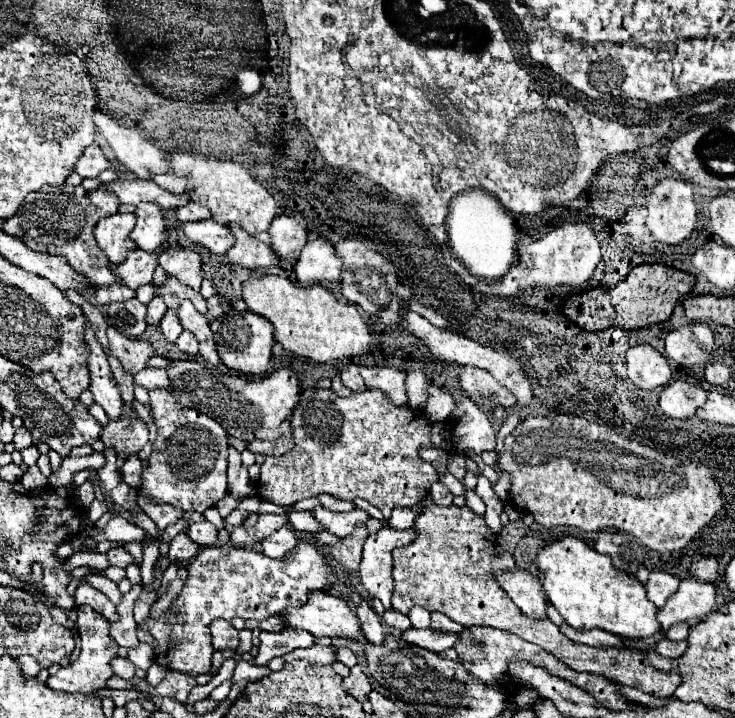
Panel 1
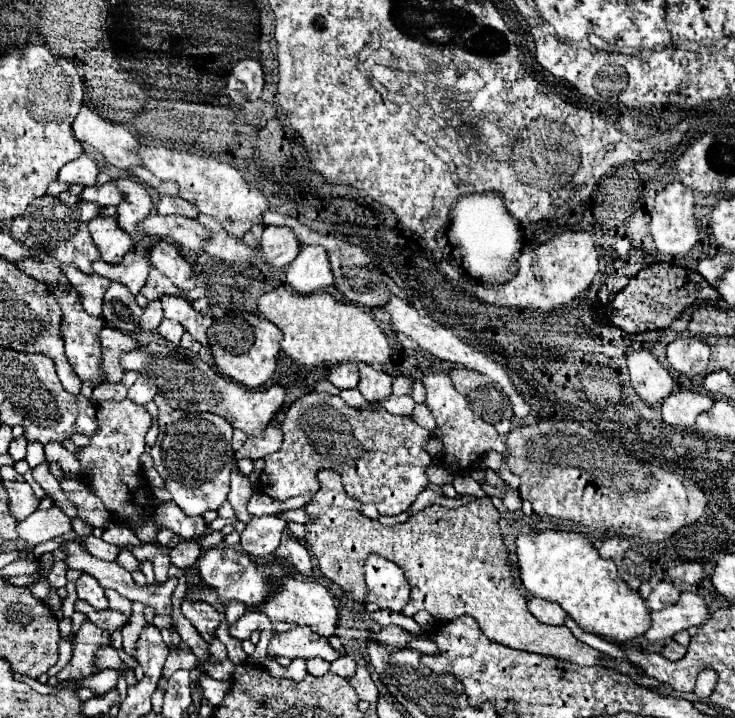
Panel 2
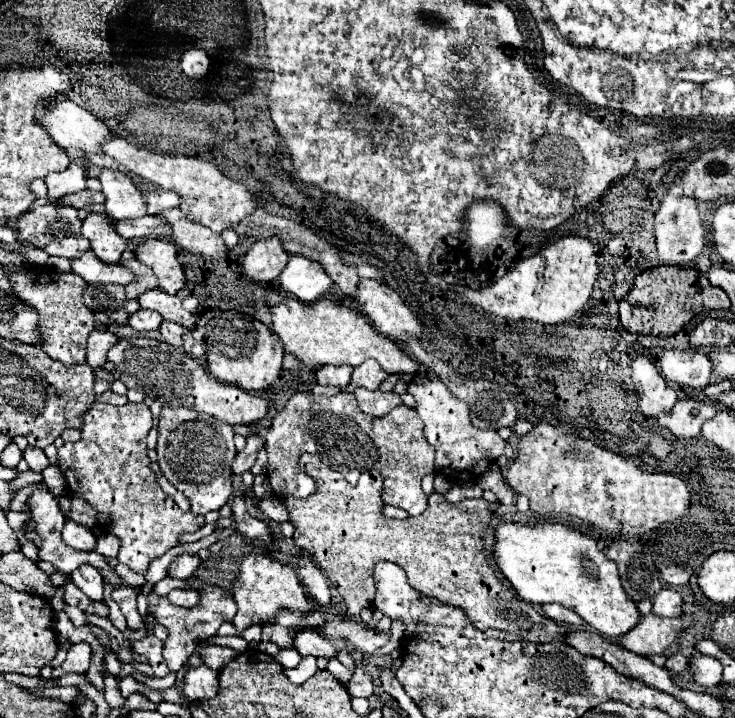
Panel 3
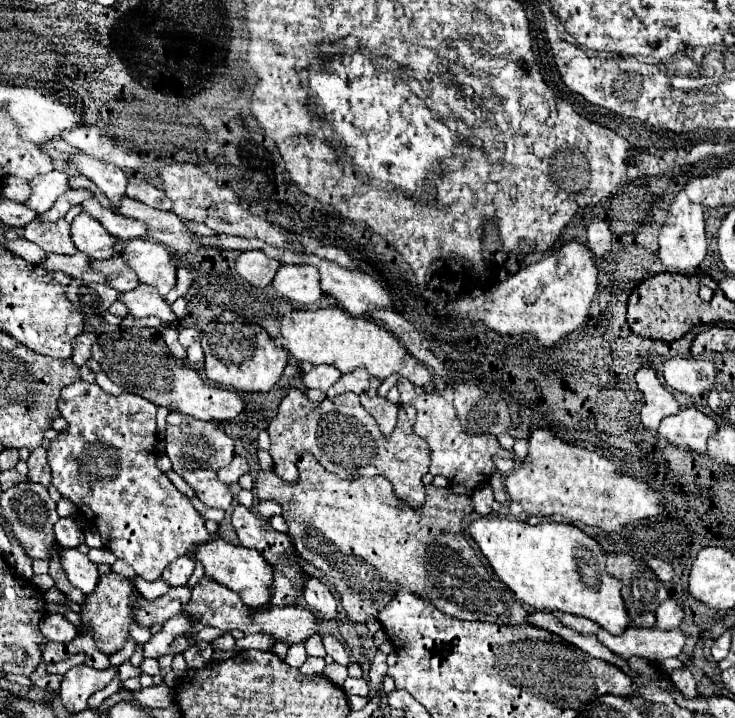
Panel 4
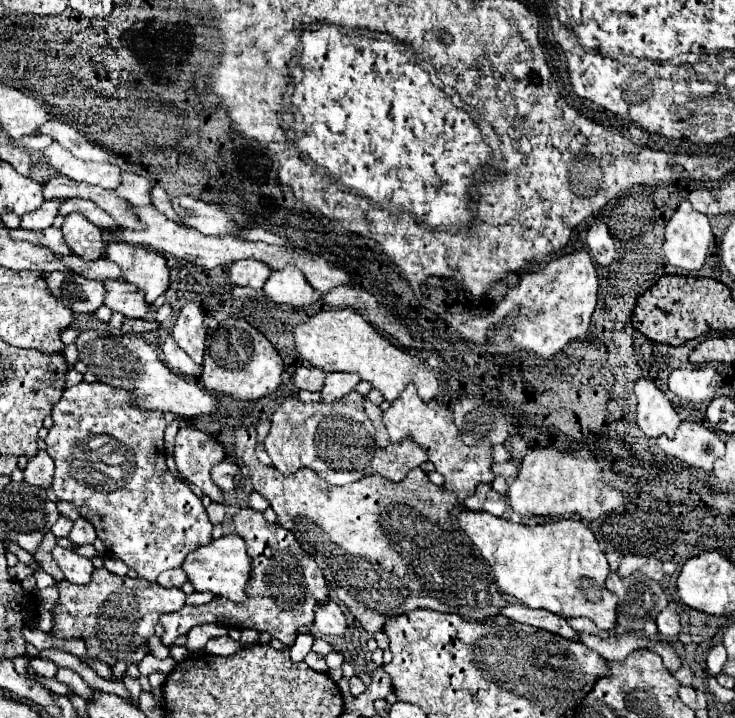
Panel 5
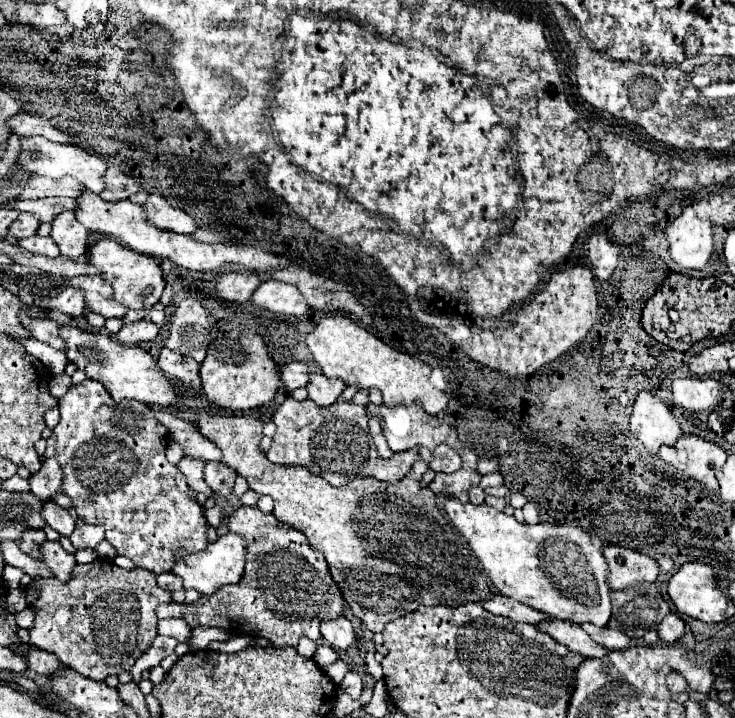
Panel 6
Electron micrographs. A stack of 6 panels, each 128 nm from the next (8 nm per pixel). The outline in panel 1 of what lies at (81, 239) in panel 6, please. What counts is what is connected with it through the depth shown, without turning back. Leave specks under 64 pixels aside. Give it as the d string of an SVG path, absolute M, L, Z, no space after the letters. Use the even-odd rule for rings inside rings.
M114 214L108 218L100 218L94 236L98 246L104 250L104 254L110 258L112 264L122 264L128 256L128 250L136 250L136 244L130 240L130 232L136 224L136 214Z

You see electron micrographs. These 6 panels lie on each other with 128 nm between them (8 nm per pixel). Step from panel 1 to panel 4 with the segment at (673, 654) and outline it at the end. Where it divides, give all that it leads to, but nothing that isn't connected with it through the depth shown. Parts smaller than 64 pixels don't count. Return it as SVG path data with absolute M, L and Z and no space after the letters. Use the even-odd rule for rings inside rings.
M688 668L674 670L674 672L670 674L670 678L672 678L672 682L676 684L676 688L678 688L686 698L696 698L696 696L698 696L698 692L696 692L696 682L694 682L694 678L692 678L692 674L690 674Z

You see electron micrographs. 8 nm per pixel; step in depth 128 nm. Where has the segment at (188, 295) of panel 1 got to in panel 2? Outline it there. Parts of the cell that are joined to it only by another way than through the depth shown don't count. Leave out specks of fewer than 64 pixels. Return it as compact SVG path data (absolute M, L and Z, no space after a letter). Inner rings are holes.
M156 268L150 270L150 276L148 276L148 282L146 286L142 288L142 294L148 298L148 300L158 300L160 296L182 296L186 298L186 292L176 288L164 274L160 274Z

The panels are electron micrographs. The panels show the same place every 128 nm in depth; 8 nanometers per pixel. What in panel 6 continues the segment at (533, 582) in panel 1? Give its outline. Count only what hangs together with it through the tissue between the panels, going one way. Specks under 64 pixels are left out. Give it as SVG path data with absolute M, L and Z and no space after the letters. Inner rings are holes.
M584 624L582 626L590 638L594 638L598 644L610 648L610 650L624 650L630 648L630 638L624 636L622 632L616 632L612 628L598 628L594 624Z

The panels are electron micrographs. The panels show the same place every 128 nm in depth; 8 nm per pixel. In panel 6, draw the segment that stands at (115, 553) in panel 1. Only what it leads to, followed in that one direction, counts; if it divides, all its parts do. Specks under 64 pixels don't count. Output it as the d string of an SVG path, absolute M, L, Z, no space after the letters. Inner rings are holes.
M48 500L42 508L42 516L48 522L48 526L52 526L60 536L70 536L72 530L76 528L74 518L68 514L66 508L60 508L58 504L54 504L52 500Z

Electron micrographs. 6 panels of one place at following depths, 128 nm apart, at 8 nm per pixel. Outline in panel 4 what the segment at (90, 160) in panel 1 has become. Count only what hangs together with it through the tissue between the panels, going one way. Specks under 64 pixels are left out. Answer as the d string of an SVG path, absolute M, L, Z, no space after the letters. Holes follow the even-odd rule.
M60 170L36 176L30 182L30 186L32 186L32 198L26 204L32 210L36 210L38 214L44 214L46 210L50 210L52 204L56 202L56 198L60 194L64 194L66 190L70 190L68 176L64 172L60 172Z

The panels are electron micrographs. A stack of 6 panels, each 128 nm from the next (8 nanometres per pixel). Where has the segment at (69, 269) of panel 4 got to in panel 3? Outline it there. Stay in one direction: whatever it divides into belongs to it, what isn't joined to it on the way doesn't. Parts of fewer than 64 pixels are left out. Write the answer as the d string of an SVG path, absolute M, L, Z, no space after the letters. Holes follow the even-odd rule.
M86 252L82 258L72 260L74 274L82 276L88 284L92 282L114 282L114 284L130 284L136 280L136 276L126 270L122 264L104 264L102 260L96 260L92 252Z

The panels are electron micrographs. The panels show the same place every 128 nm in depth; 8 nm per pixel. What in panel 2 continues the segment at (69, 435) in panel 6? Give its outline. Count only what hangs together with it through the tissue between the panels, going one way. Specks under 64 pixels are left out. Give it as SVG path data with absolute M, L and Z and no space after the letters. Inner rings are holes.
M128 398L120 402L108 400L98 406L96 418L100 430L92 436L92 444L76 454L82 464L80 482L84 482L104 502L106 510L112 514L112 518L116 518L116 522L128 524L134 516L140 516L142 522L130 528L144 544L156 542L158 528L170 528L172 532L182 534L184 540L202 538L206 534L206 522L202 516L186 516L174 502L152 506L152 500L148 498L150 488L140 466L140 454L146 448L144 436L152 424L152 416L146 412L146 408Z

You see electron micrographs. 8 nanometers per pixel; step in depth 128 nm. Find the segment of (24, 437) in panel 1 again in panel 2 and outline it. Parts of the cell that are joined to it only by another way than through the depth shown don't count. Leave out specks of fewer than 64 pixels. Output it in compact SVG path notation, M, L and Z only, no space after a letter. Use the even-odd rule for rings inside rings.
M20 436L20 438L14 438L12 442L10 442L10 450L8 450L8 454L14 458L14 462L18 462L18 460L24 460L24 456L26 456L26 438L24 436Z

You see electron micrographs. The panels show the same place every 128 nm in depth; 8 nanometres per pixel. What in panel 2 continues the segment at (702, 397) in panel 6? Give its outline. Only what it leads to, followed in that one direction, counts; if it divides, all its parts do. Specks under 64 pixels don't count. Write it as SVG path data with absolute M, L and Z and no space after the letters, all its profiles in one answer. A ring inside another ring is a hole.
M702 336L676 338L666 346L666 356L670 366L680 374L706 374L706 366L710 360L710 344Z

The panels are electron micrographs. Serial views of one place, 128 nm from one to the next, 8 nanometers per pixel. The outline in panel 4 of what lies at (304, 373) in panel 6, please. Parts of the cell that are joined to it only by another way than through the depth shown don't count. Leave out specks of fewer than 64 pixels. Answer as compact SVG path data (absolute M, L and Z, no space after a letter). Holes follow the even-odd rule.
M312 366L310 372L304 374L304 384L308 388L318 388L318 390L328 390L336 380L340 380L340 372L334 366Z

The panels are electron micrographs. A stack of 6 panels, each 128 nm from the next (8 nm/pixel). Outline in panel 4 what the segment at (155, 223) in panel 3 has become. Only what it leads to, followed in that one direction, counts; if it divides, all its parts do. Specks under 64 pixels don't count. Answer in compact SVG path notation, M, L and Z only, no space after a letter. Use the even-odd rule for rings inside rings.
M90 198L82 204L82 210L88 212L90 216L94 216L112 236L120 238L120 240L134 240L134 238L142 238L146 234L146 224L142 220L136 218L126 218L122 214L112 212L110 208L104 208L96 198Z

